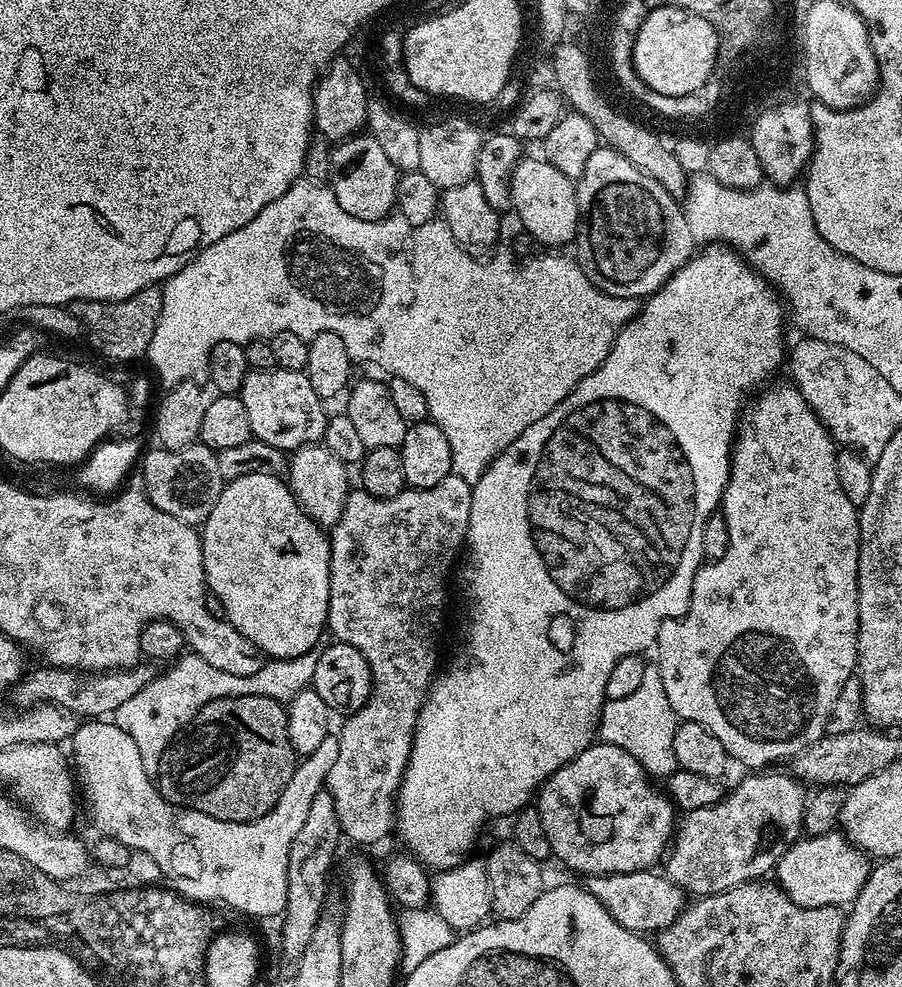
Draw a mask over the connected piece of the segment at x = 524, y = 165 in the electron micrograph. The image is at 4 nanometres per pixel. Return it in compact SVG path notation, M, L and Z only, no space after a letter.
M521 158L516 163L512 178L508 181L511 207L516 207L516 216L520 219L519 227L534 234L534 238L541 246L571 245L580 226L580 211L573 177L562 174L562 170L558 170L546 158L539 159Z

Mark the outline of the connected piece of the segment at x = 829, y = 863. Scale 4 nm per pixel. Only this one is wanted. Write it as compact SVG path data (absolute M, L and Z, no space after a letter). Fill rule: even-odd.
M840 830L796 840L785 847L774 867L780 888L795 904L821 910L827 909L827 904L851 905L868 880L869 871L869 857Z

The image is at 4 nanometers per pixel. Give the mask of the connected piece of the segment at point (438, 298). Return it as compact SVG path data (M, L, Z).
M297 182L290 190L286 190L286 194L282 194L282 198L270 202L266 210L246 222L246 226L234 230L234 234L226 234L226 238L214 242L209 248L202 249L178 274L163 281L162 314L158 318L158 330L154 330L154 338L150 338L146 360L152 363L152 368L156 371L155 379L160 379L164 383L163 387L170 389L187 380L203 381L208 374L210 350L218 346L218 342L229 340L245 345L249 340L271 338L282 330L290 330L290 334L305 338L316 336L322 331L332 331L346 344L346 351L352 362L357 365L373 364L374 367L388 372L389 377L397 376L422 390L432 423L440 427L442 434L446 434L446 442L450 442L453 473L466 478L468 484L474 485L478 478L482 478L493 460L516 440L522 430L550 414L554 406L558 406L591 372L602 366L602 362L610 354L616 336L635 318L642 307L637 297L611 296L595 288L571 255L568 257L540 254L521 262L511 251L499 252L487 258L470 255L454 238L454 234L450 234L443 222L414 226L399 214L385 216L382 220L354 218L346 214L342 206L338 206L331 187L323 183Z

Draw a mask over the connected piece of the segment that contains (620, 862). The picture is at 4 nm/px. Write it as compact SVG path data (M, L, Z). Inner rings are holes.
M603 742L589 744L582 754L559 768L538 790L534 807L542 814L552 856L560 859L566 867L584 872L585 877L655 869L663 856L665 859L674 839L678 828L678 812L671 799L652 784L655 784L653 777L637 762L634 754L626 754L626 750Z

